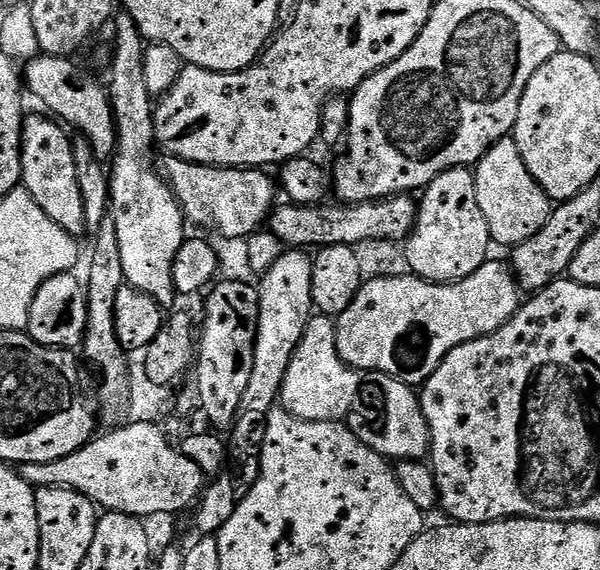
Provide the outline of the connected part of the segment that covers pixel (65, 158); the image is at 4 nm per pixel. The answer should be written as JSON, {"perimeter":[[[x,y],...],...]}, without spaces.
{"perimeter":[[[29,113],[20,132],[20,180],[23,189],[34,196],[38,208],[42,208],[58,228],[67,234],[80,236],[86,227],[80,181],[72,155],[73,139],[68,138],[69,131],[59,121],[40,114]]]}

